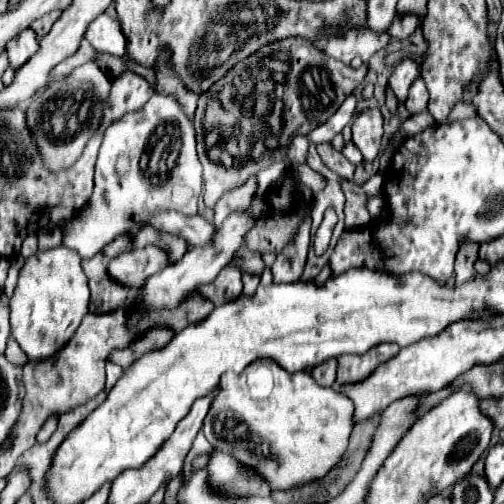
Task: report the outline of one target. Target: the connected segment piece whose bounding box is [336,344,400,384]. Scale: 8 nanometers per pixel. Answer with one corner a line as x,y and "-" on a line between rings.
378,344
376,348
370,348
362,356
352,356
344,354
338,358
338,384
348,384
348,382
358,382
364,380
380,362
390,360
396,356
400,350
398,344

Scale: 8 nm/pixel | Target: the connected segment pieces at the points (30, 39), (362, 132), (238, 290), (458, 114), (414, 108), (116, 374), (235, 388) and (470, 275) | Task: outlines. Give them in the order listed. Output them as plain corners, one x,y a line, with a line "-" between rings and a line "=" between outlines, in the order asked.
26,28
24,32
20,32
16,38
12,38
8,42
6,50
8,50
10,66
14,70
18,70
38,50
38,36
36,36
36,32
32,32
32,28
=
364,110
354,118
352,124
352,142
362,152
366,162
372,162
378,156
380,140
382,140
382,114
380,110
=
230,264
220,270
212,284
200,286
198,292
214,304
226,304
228,300
236,300
236,296
242,294
242,272
=
458,102
453,108
450,116
443,122
448,123
454,120
463,120
464,115
467,115
467,118
473,117
476,115
476,108
474,106
467,106
472,104
467,104
464,102
=
418,78
412,84
412,88
408,92
408,100
404,102
404,106
406,106
406,110
410,114
418,114
418,112
426,112
428,110
428,88
426,88
422,78
=
108,362
108,364
106,364
106,390
110,390
120,376
122,376
122,368
120,368
118,364
=
256,360
242,374
222,376
218,394
212,400
212,408
204,418
204,436
222,452
232,454
238,462
254,466
272,490
286,490
306,484
310,480
324,478
328,470
344,456
348,448
348,436
352,432
352,400
334,388
322,388
312,376
302,370
296,374
284,372
274,360
=
474,242
462,244
456,254
456,284
464,284
478,276
474,264
478,260
478,246

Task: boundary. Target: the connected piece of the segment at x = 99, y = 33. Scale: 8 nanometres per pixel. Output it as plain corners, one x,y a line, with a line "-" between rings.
100,14
86,30
84,36
98,52
106,52
112,56
126,54
126,40
120,32
120,22
110,14

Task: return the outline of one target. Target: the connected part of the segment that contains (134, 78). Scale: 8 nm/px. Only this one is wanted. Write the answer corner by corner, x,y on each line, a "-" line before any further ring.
130,70
116,76
112,82
112,96
108,100
108,112
104,114
104,124
100,126
98,134
102,134
114,120
122,118
124,114
140,110
154,94
154,88
150,86
152,84
144,76

